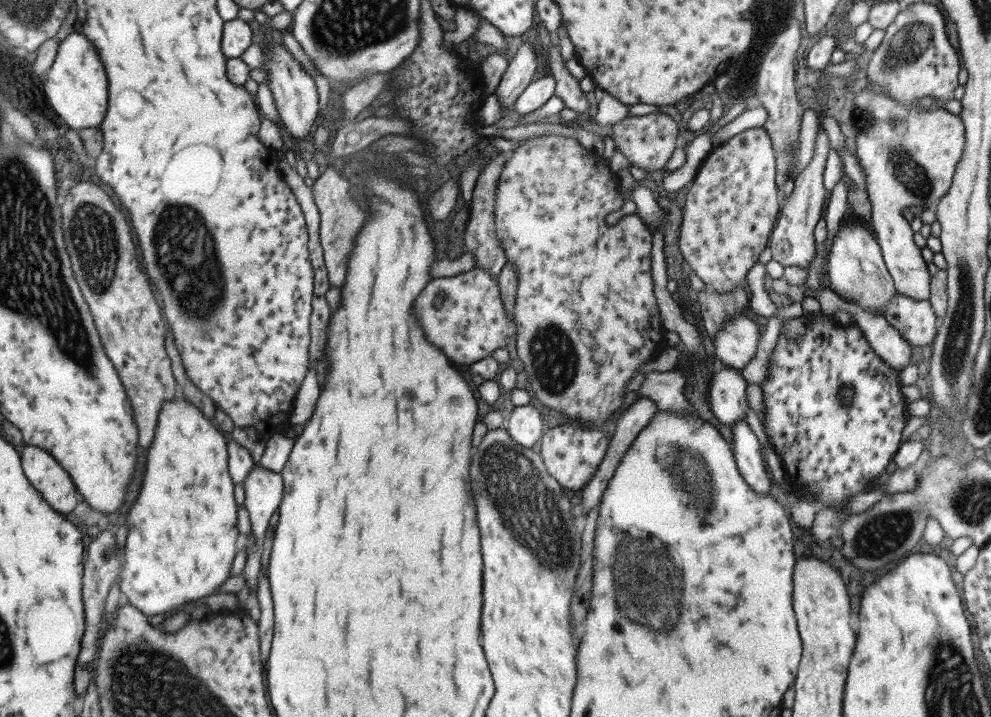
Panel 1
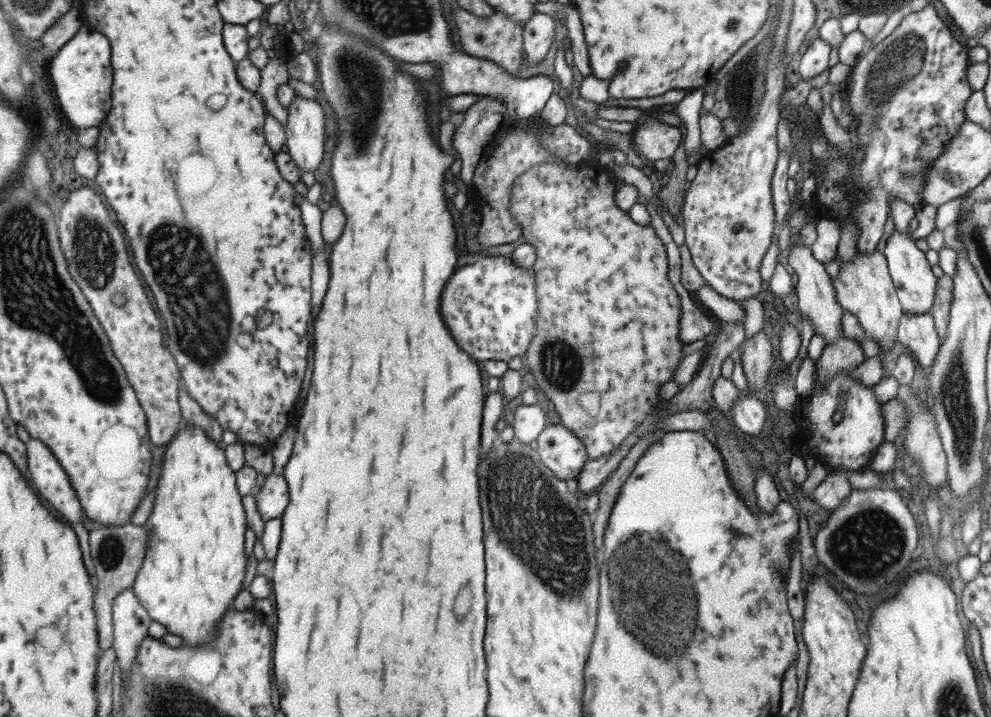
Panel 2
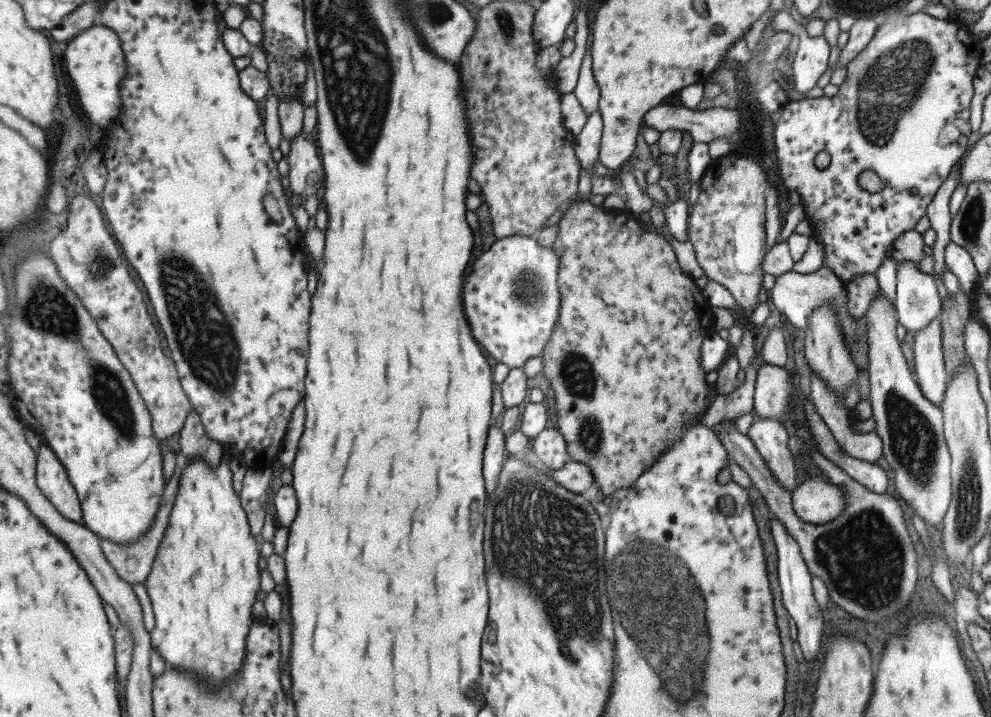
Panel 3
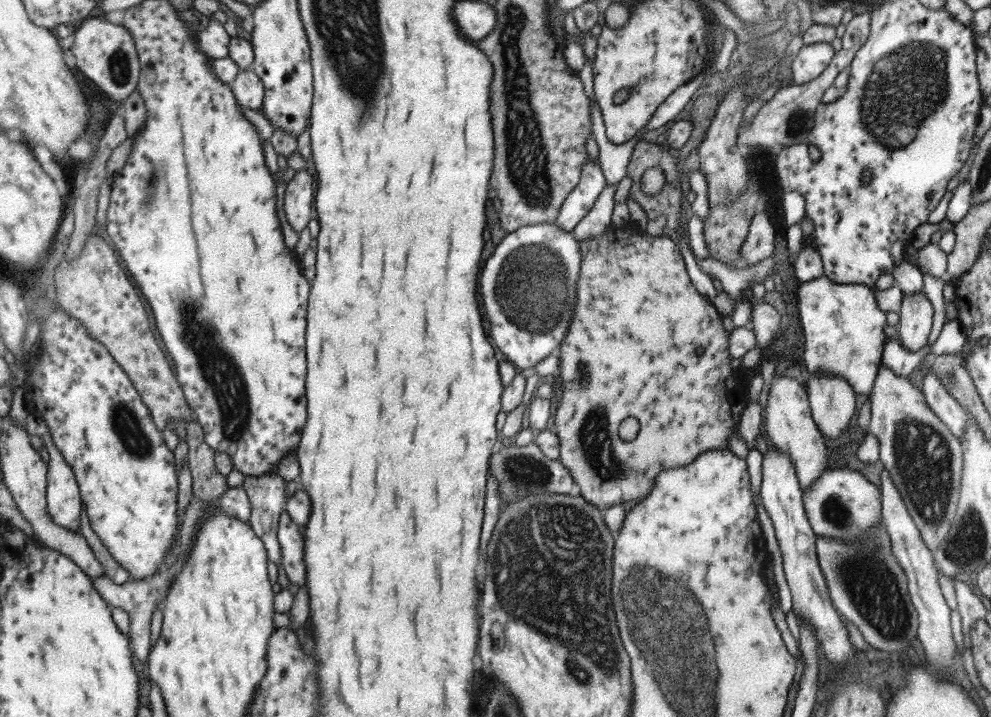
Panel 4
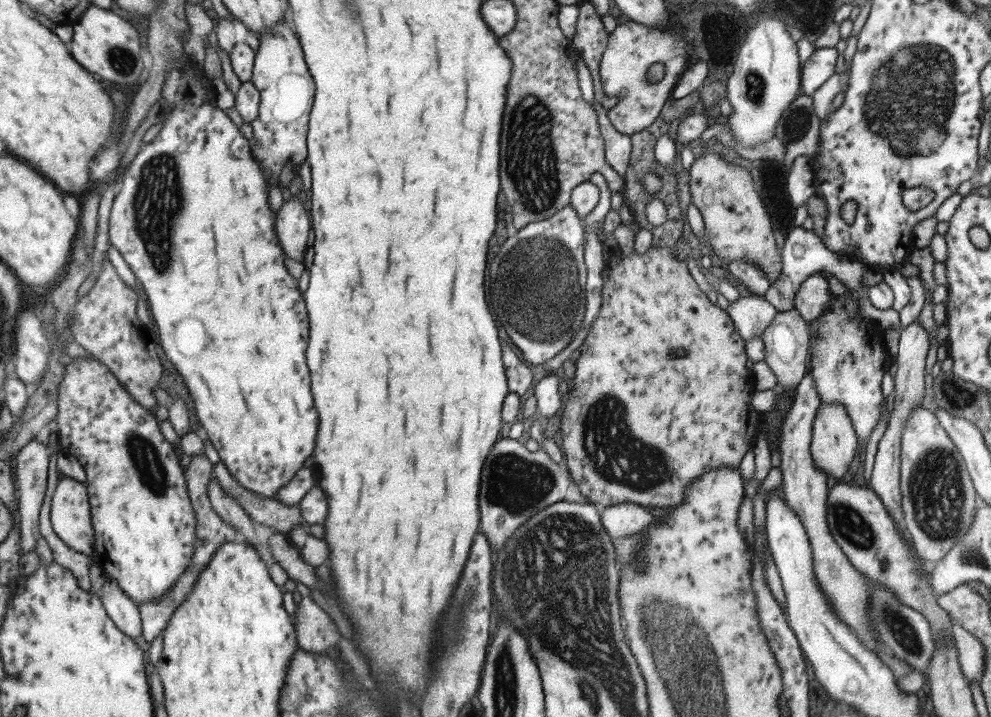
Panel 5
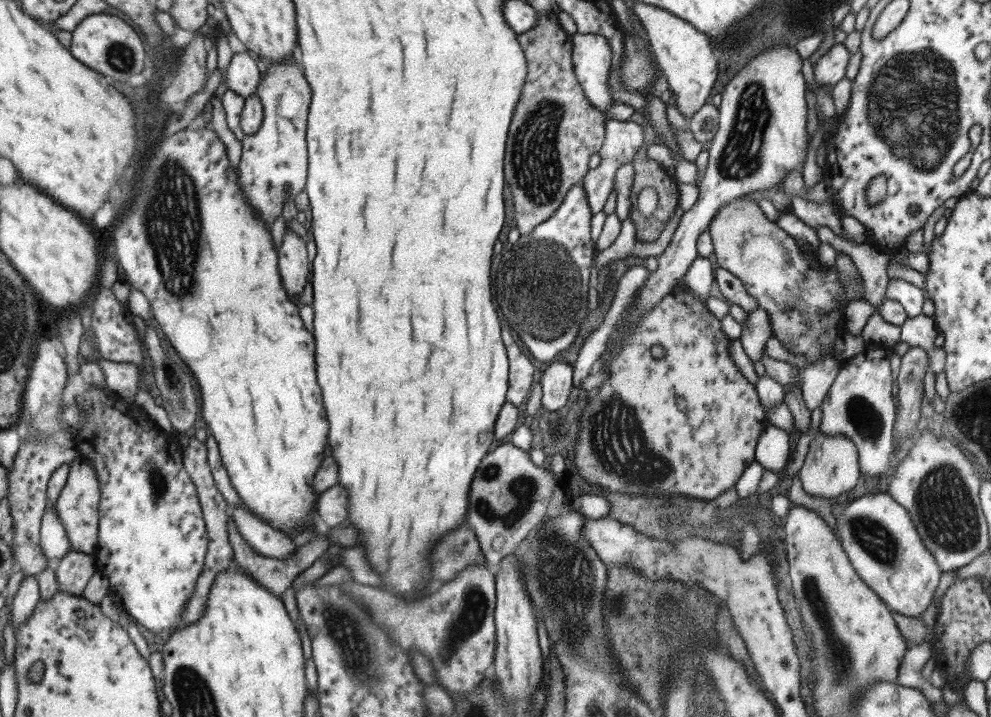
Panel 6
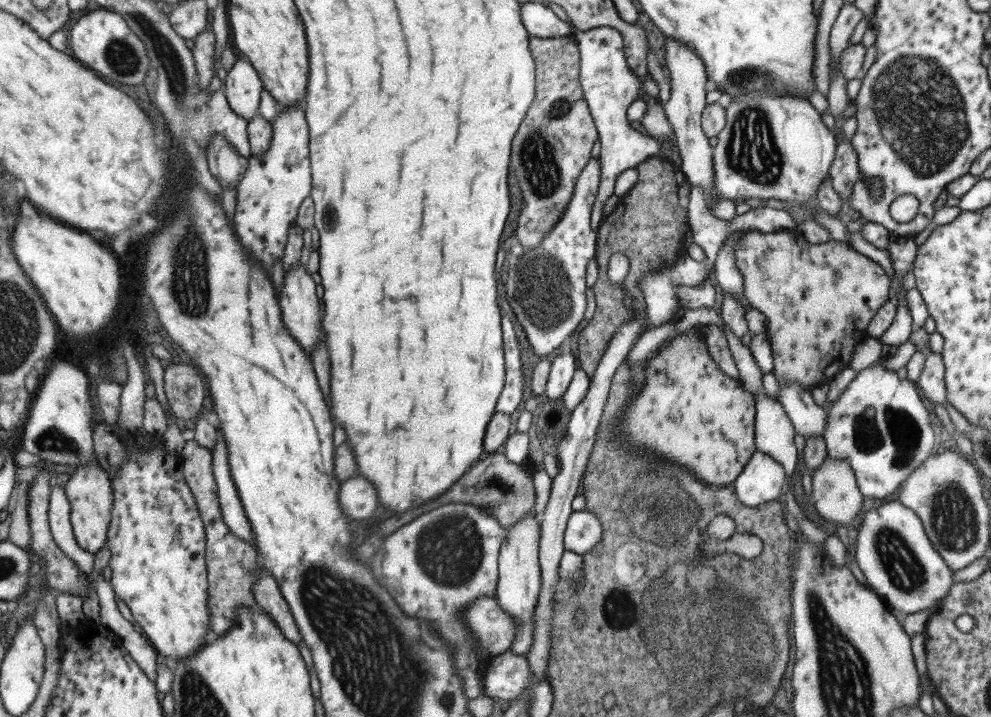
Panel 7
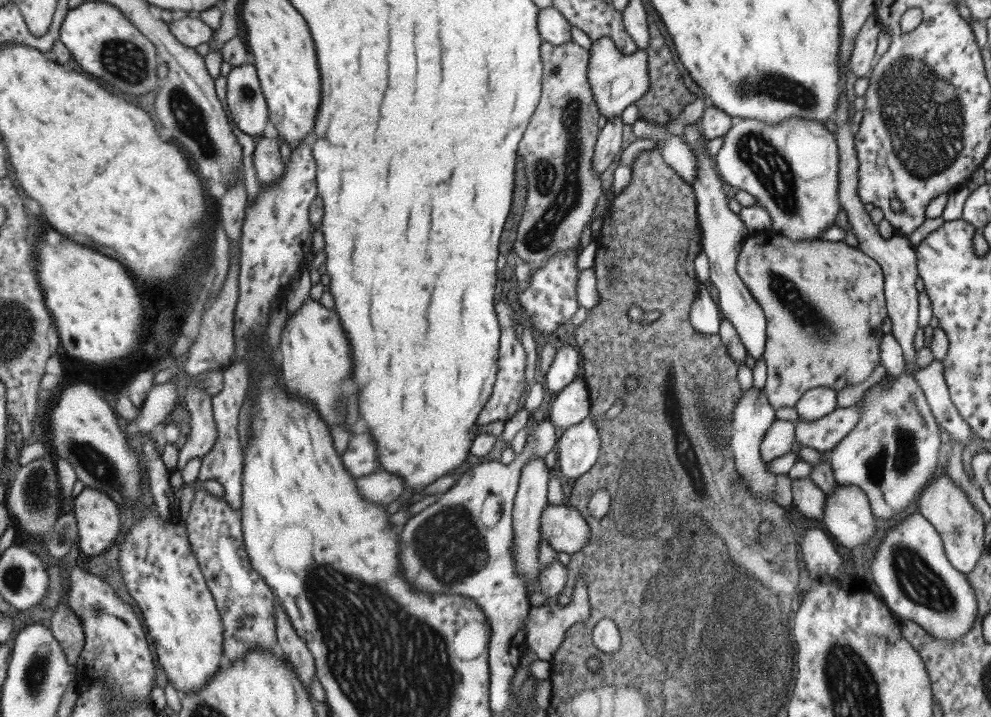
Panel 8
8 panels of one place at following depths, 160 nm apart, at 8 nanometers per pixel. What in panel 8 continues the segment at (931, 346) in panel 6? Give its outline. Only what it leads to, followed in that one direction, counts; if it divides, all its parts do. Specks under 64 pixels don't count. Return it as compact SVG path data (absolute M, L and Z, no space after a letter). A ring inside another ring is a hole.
M934 358L927 366L915 370L912 378L924 394L935 422L948 432L951 440L959 442L964 449L969 444L972 431L950 401L942 376L942 361Z

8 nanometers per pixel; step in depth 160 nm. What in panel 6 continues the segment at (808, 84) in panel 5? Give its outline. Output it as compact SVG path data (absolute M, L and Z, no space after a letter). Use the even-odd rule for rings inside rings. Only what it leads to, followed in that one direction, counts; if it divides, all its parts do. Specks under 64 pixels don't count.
M843 44L833 45L813 63L813 80L819 86L821 84L834 85L844 77L849 55Z

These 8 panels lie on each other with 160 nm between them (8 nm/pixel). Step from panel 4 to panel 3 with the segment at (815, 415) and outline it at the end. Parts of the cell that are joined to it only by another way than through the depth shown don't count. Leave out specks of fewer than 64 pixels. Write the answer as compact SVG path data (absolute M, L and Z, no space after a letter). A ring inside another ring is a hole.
M829 304L819 306L813 310L813 314L806 318L804 330L804 358L809 370L815 372L815 376L825 383L838 397L844 400L843 408L851 412L855 404L860 401L857 385L857 369L853 364L848 348L842 339L843 335L838 325L838 318L833 314L833 308Z

